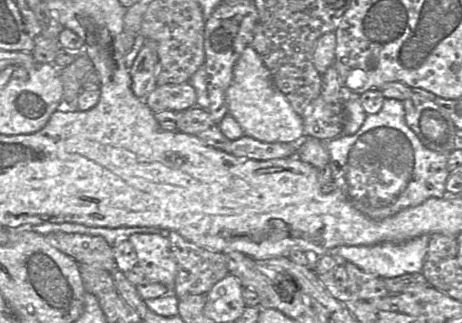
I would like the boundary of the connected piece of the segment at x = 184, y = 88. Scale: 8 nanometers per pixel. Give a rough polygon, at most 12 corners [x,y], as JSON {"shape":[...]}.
{"shape":[[189,81],[157,86],[144,100],[154,113],[198,106]]}

